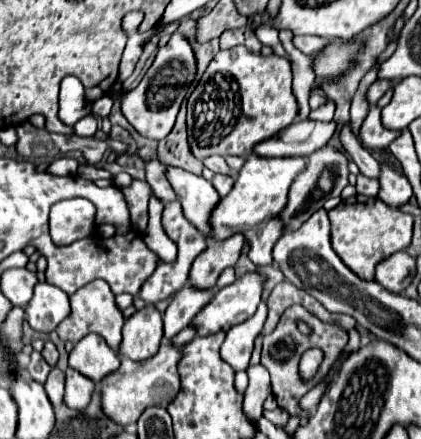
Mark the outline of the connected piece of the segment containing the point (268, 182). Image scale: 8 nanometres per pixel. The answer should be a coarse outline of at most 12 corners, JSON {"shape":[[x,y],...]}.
{"shape":[[249,155],[211,215],[213,239],[241,233],[269,265],[281,211],[307,157]]}

